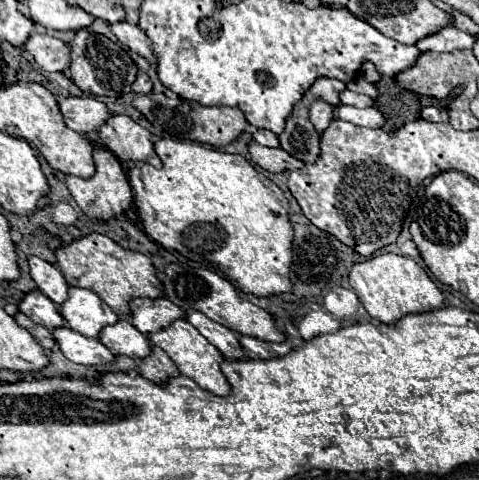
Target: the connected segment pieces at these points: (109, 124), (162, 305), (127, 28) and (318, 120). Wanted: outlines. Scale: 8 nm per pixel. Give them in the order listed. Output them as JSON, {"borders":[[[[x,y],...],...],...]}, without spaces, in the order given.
{"borders":[[[[109,116],[99,128],[99,136],[103,146],[111,150],[119,160],[141,160],[161,168],[161,160],[153,150],[153,134],[141,124],[133,122],[129,116]]],[[[133,298],[129,306],[131,306],[131,324],[143,334],[159,332],[161,328],[169,326],[173,320],[185,316],[183,310],[173,302],[169,302],[167,298],[155,298],[155,300]]],[[[117,22],[117,24],[109,24],[109,28],[123,46],[127,44],[129,50],[141,54],[149,62],[157,60],[157,56],[153,54],[153,48],[151,48],[151,40],[145,36],[145,32],[141,32],[139,26],[133,26],[127,22]]],[[[315,100],[311,104],[311,122],[317,128],[317,132],[323,132],[331,124],[333,116],[335,116],[335,108],[329,102]]]]}

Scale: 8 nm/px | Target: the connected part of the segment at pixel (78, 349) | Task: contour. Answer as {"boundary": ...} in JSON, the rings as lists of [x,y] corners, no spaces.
{"boundary":[[[67,326],[55,328],[53,338],[59,344],[63,356],[75,364],[99,366],[113,360],[113,354],[97,338],[87,338]]]}

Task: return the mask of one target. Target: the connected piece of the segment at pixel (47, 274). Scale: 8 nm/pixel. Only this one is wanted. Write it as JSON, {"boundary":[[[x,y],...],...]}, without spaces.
{"boundary":[[[29,256],[29,274],[35,280],[35,284],[39,286],[39,290],[51,298],[55,304],[63,304],[67,300],[67,290],[69,284],[65,282],[61,270],[37,256]]]}

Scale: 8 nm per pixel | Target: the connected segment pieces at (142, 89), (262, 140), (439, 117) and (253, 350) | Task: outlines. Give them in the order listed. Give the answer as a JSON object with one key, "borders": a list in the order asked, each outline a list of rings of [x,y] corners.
{"borders":[[[[137,74],[137,80],[131,84],[131,90],[133,92],[137,92],[137,94],[149,94],[151,92],[151,88],[153,88],[153,84],[151,84],[151,80],[149,80],[149,76],[147,74]]],[[[257,130],[257,132],[253,134],[253,138],[255,138],[259,144],[263,144],[263,146],[271,146],[271,148],[277,148],[277,146],[279,146],[277,136],[275,136],[273,132],[269,132],[269,130]]],[[[435,106],[423,108],[423,110],[421,110],[421,118],[423,118],[425,122],[449,122],[447,110],[445,110],[445,108],[435,108]]],[[[239,334],[239,342],[249,354],[253,354],[261,360],[271,358],[271,344],[269,342],[263,342],[263,340],[257,340],[257,338],[251,338],[251,336],[241,336],[241,334]]]]}

